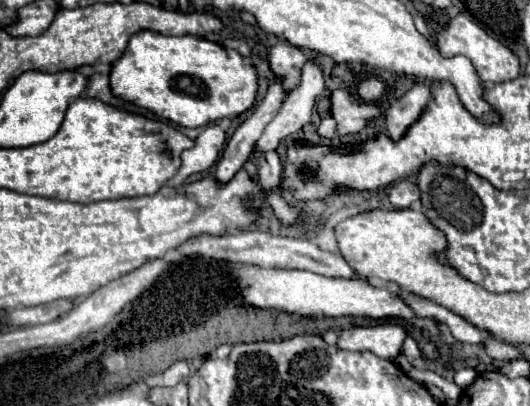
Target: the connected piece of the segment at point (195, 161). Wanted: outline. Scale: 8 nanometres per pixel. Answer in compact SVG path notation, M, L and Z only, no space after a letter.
M216 124L206 126L194 140L194 146L182 152L182 166L178 174L168 182L168 186L180 186L190 174L206 172L210 166L214 166L224 148L224 142L226 134Z

